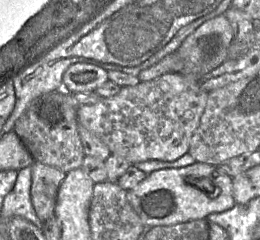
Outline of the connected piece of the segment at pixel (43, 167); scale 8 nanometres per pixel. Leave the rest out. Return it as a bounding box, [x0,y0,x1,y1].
[31,161,66,222]

